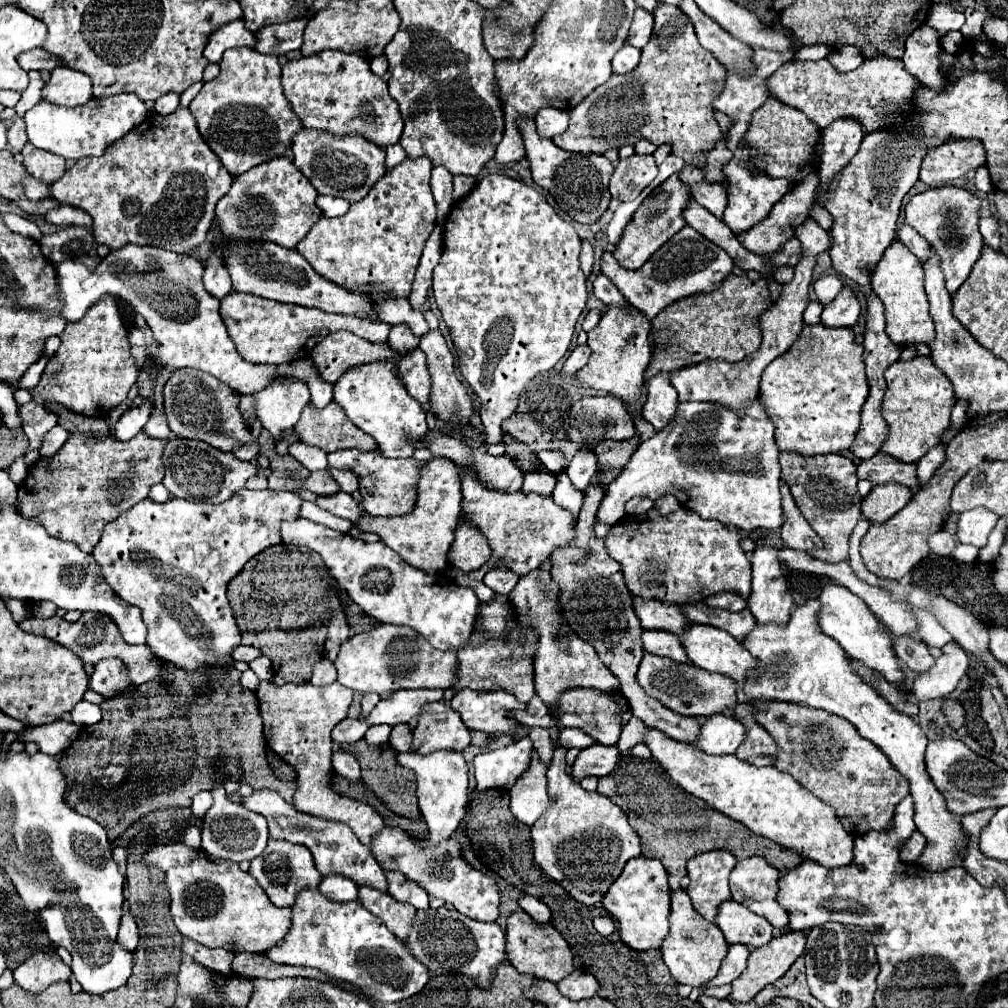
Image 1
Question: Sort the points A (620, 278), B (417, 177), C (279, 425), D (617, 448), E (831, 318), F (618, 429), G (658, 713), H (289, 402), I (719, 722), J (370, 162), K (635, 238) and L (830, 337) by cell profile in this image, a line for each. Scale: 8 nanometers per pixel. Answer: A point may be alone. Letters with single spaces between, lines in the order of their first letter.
A
B
C H
D
E
F
G
I
J
K
L

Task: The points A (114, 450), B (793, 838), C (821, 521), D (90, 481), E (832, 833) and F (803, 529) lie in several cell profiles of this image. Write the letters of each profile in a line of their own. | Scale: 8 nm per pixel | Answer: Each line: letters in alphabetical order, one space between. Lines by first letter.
A D
B E
C
F

